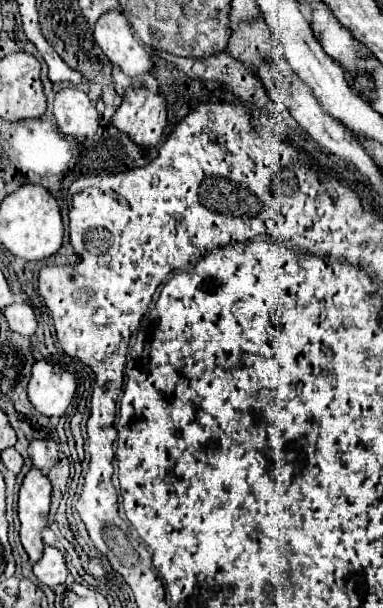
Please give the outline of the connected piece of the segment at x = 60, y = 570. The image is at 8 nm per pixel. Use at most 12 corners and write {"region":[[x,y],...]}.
{"region":[[44,546],[44,556],[34,564],[42,584],[64,584],[70,572],[64,554]]}

